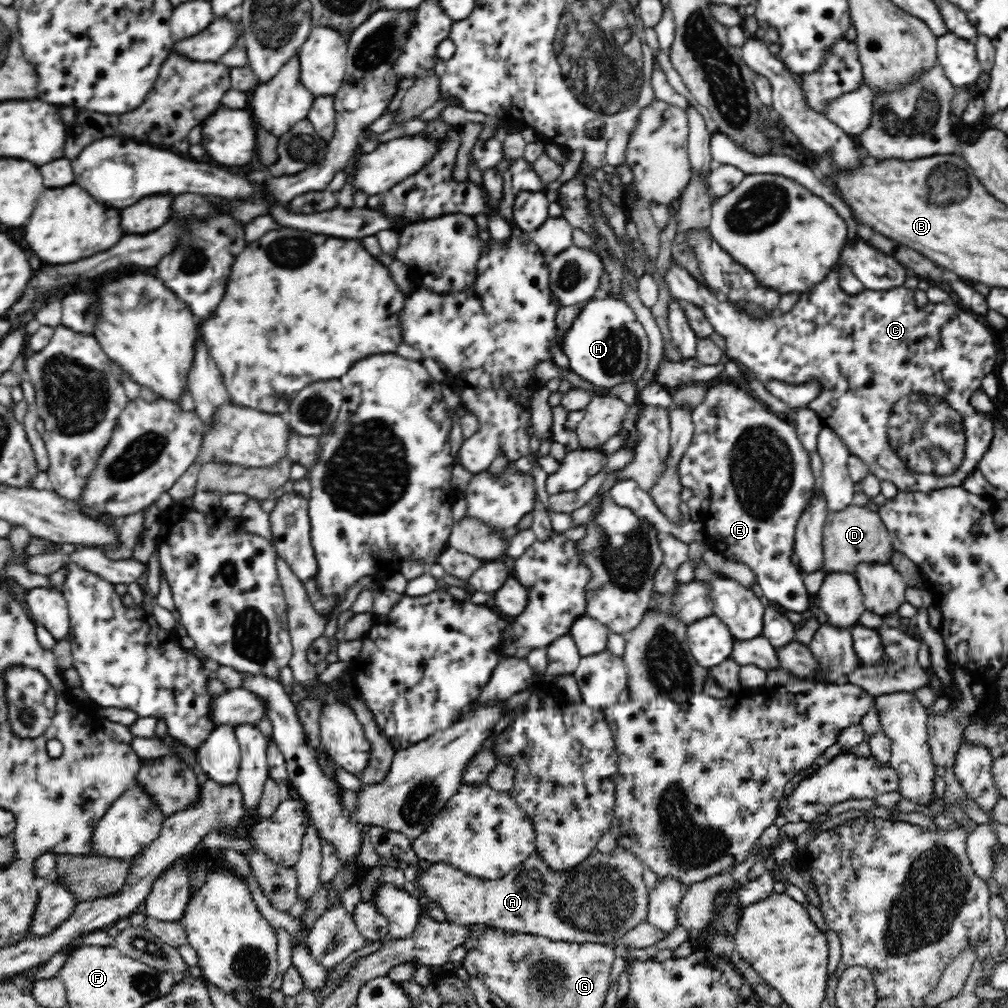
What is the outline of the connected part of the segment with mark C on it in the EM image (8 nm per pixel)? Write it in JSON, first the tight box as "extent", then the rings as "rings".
{"extent":[663,261,1000,492],"rings":[[[671,261],[663,275],[664,282],[668,284],[670,292],[674,295],[674,299],[690,300],[699,308],[702,308],[706,318],[714,326],[714,330],[720,333],[727,340],[727,351],[725,356],[727,360],[739,360],[744,366],[748,366],[750,370],[755,372],[757,379],[764,381],[780,380],[790,384],[802,384],[806,380],[814,378],[820,381],[822,385],[822,394],[818,396],[818,416],[822,419],[822,423],[832,427],[837,436],[846,444],[851,455],[861,458],[868,466],[869,472],[877,476],[881,481],[892,482],[899,492],[932,492],[932,490],[942,490],[946,488],[963,486],[964,480],[978,468],[980,460],[984,458],[984,454],[988,452],[988,448],[992,445],[995,430],[994,424],[998,418],[990,413],[978,411],[972,403],[970,403],[971,394],[981,386],[982,378],[990,372],[994,372],[998,365],[996,358],[1000,346],[996,345],[992,329],[982,325],[974,315],[971,315],[965,308],[949,304],[931,304],[928,303],[923,308],[918,308],[914,299],[914,291],[904,286],[894,288],[892,291],[876,291],[865,289],[858,294],[847,294],[840,286],[838,280],[838,272],[830,272],[828,278],[824,282],[815,284],[812,290],[800,295],[800,299],[792,310],[774,314],[771,318],[758,320],[751,316],[746,316],[743,312],[736,311],[732,305],[724,301],[719,294],[715,294],[703,284],[700,284],[682,265]]]}

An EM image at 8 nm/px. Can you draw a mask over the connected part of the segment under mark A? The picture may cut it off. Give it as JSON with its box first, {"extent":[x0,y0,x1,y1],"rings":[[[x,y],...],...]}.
{"extent":[418,847,649,944],"rings":[[[616,847],[611,852],[592,851],[580,864],[563,871],[552,869],[540,856],[532,851],[518,866],[497,879],[472,875],[448,863],[433,863],[428,868],[418,867],[418,896],[439,902],[448,915],[447,921],[470,926],[488,924],[507,931],[537,934],[553,941],[576,944],[616,944],[630,930],[647,921],[649,890],[644,883],[643,862],[629,850]]]}

